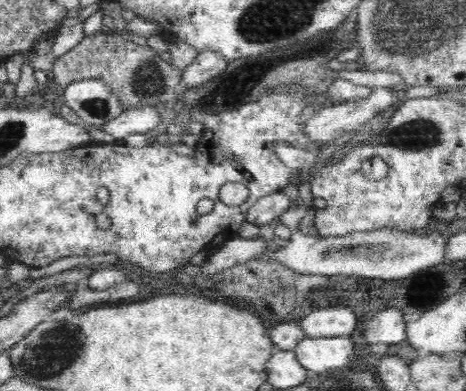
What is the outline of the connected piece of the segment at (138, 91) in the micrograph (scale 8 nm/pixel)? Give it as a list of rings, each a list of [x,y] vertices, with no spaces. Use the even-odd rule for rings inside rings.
[[[102,31],[85,38],[71,51],[58,58],[53,65],[54,80],[61,86],[90,79],[90,77],[100,77],[112,86],[114,93],[120,98],[125,109],[128,107],[138,107],[138,105],[155,105],[158,102],[173,102],[177,94],[178,87],[183,87],[183,69],[167,63],[160,57],[152,47],[140,47],[140,45],[124,39],[120,35],[103,34]]]

